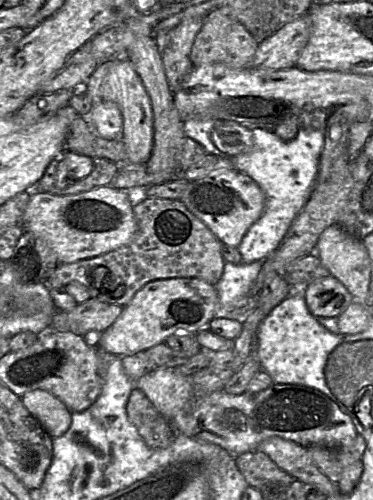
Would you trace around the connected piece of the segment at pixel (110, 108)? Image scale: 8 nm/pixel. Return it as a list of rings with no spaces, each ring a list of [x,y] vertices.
[[[104,100],[95,104],[86,119],[102,138],[117,139],[121,136],[122,114],[114,102]]]

